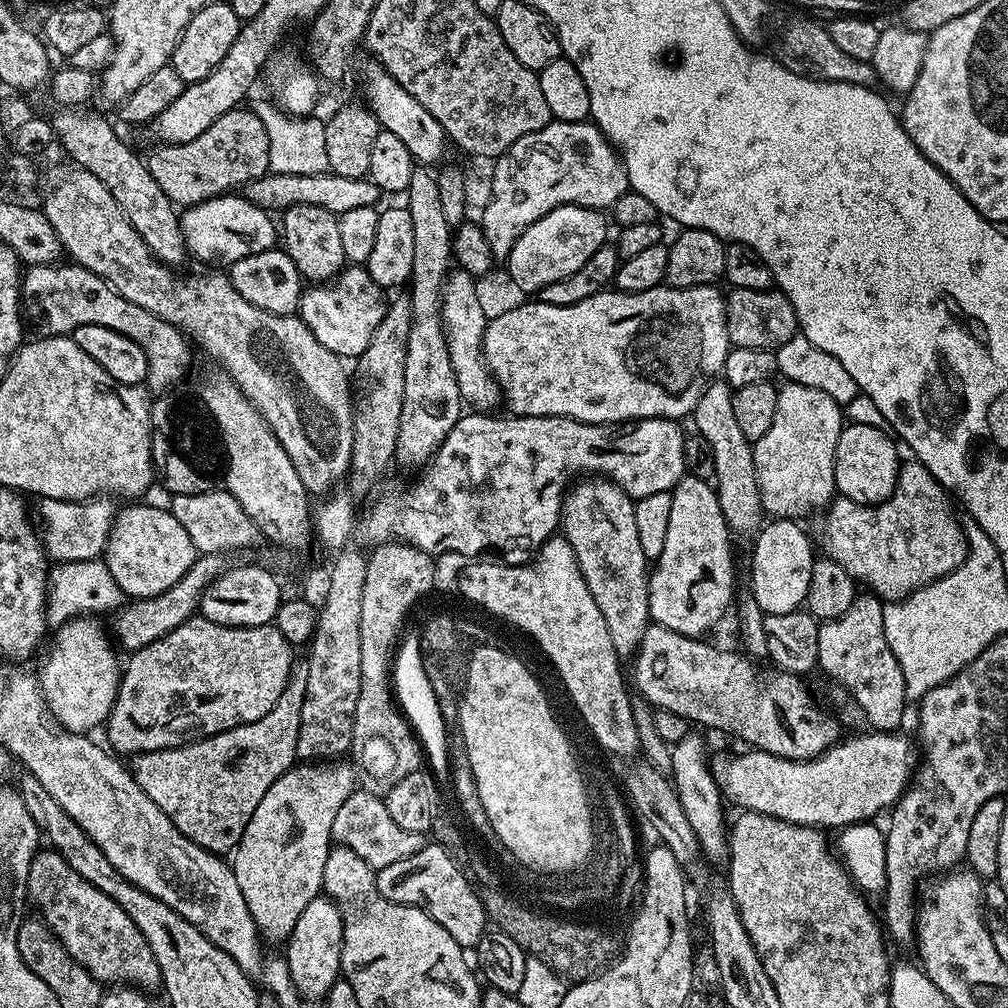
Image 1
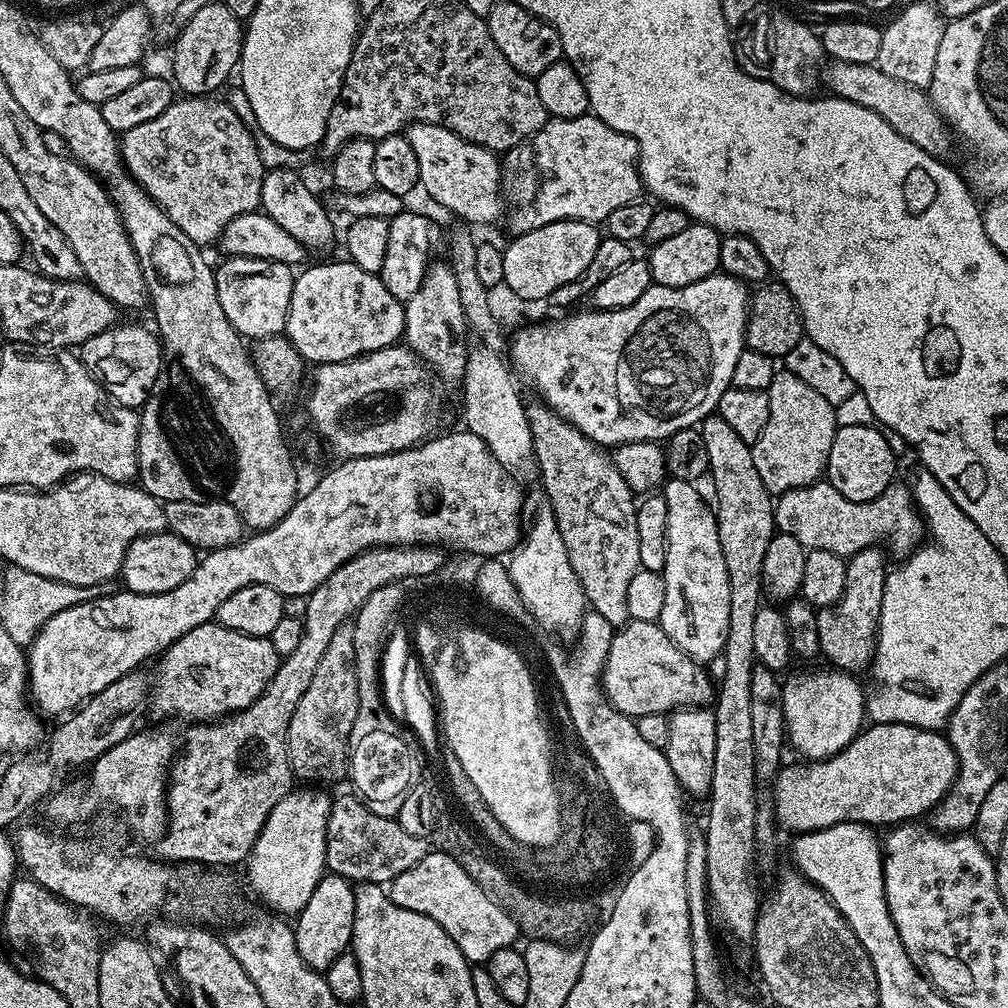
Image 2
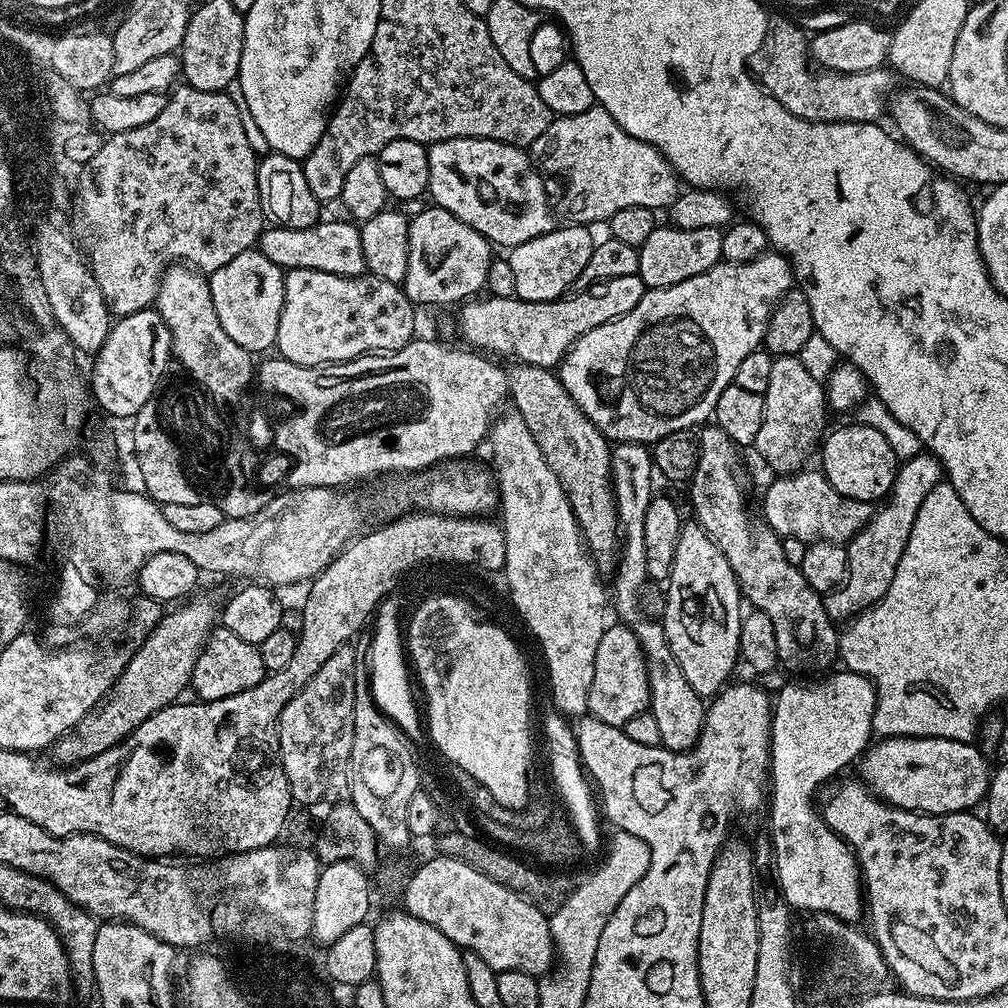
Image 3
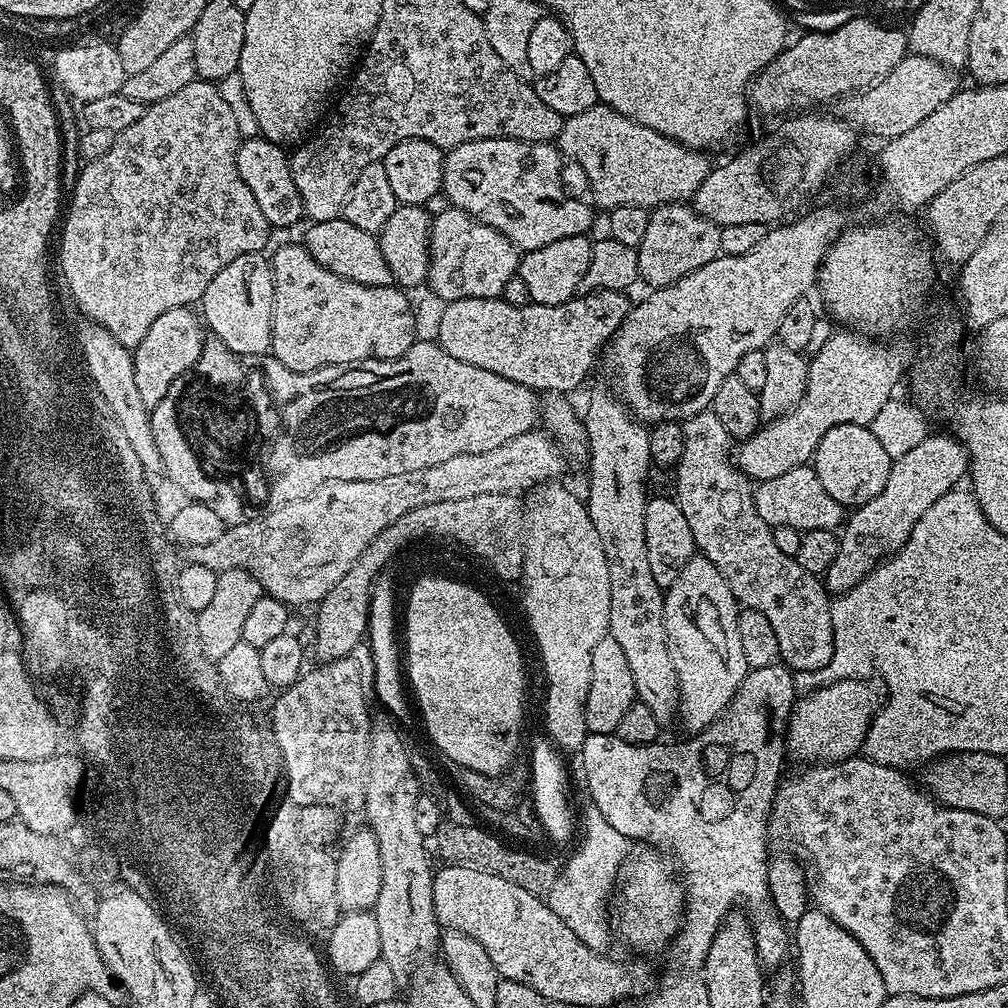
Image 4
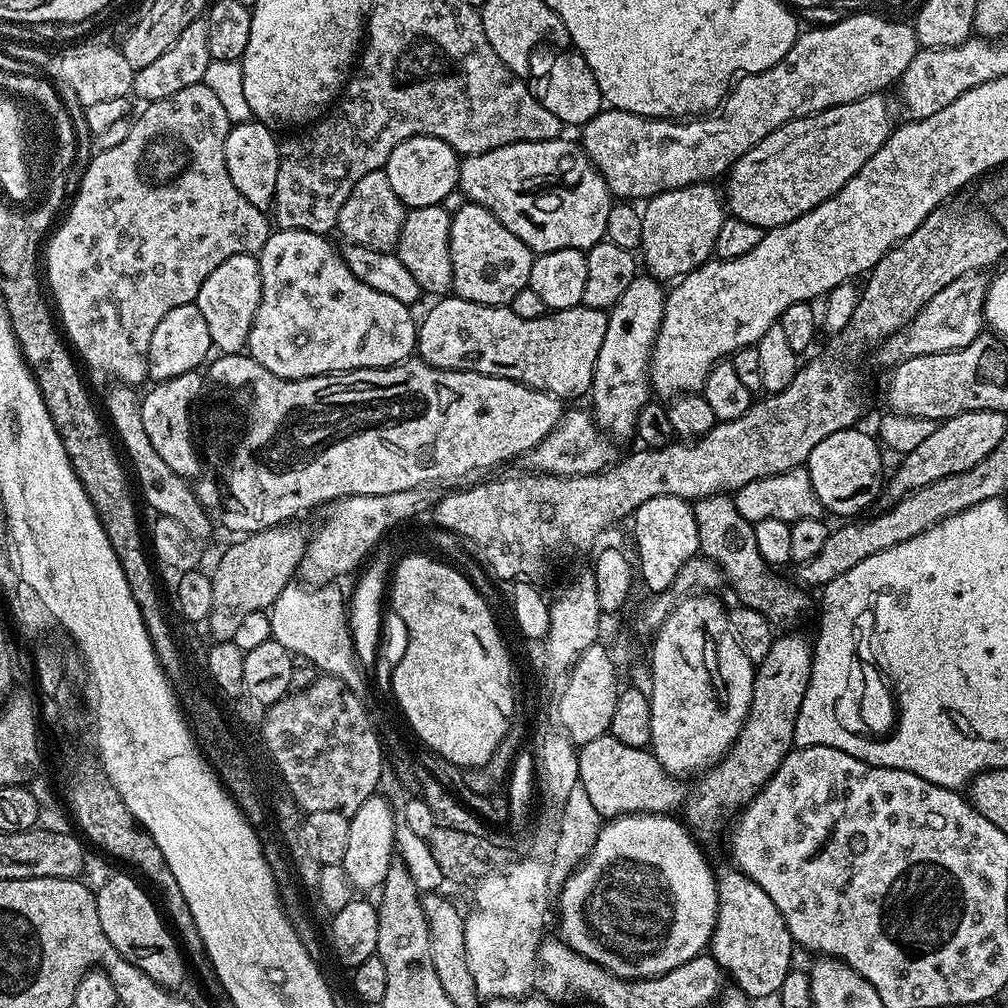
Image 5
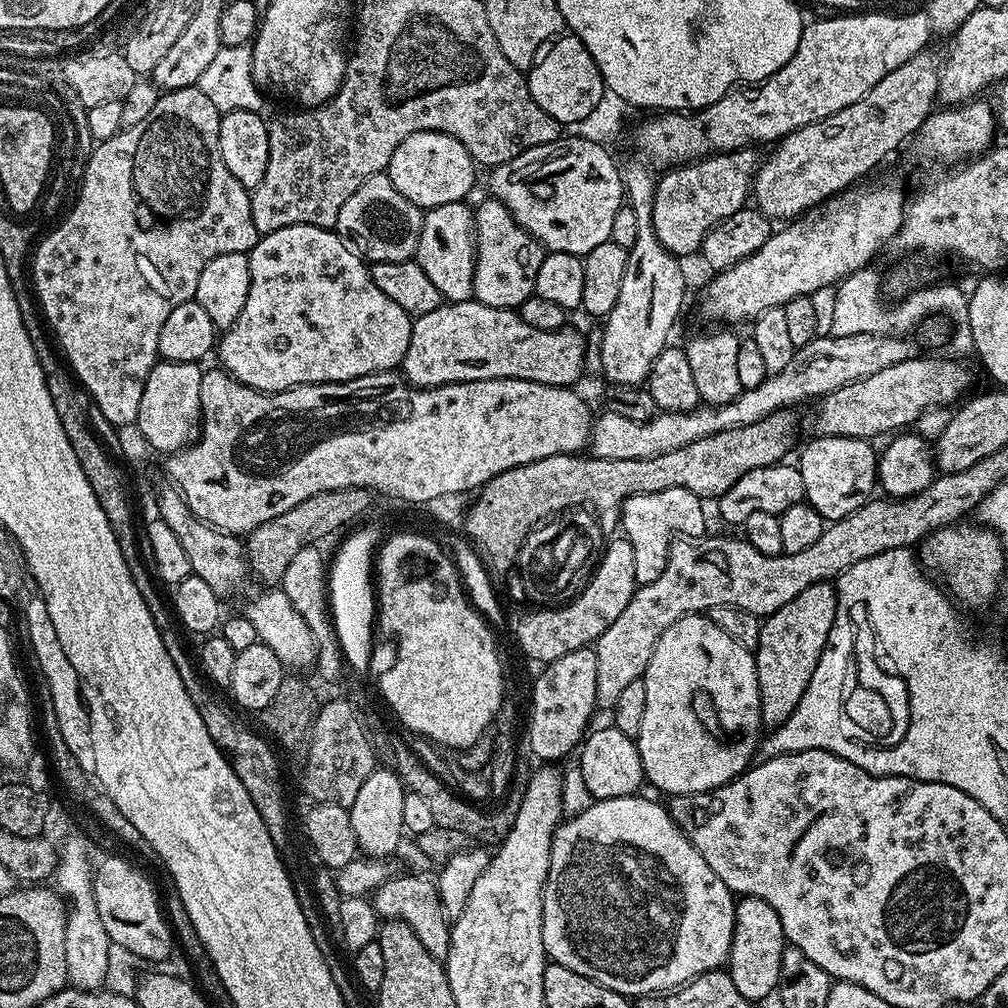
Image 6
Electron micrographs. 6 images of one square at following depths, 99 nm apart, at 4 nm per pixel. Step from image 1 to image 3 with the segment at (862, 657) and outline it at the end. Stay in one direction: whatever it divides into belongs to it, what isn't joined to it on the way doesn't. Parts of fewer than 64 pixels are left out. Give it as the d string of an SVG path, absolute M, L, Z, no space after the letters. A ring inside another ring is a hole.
M912 454L907 458L909 460L905 464L903 461L897 467L892 491L880 506L884 508L877 507L863 530L846 545L848 574L839 588L833 588L824 596L826 614L830 614L834 622L851 621L864 609L871 608L880 601L886 590L890 590L890 582L894 582L898 562L902 562L910 530L914 530L914 518L918 518L918 506L922 506L922 498L926 498L926 494L930 494L930 490L934 490L936 485L941 483L942 469L937 456Z

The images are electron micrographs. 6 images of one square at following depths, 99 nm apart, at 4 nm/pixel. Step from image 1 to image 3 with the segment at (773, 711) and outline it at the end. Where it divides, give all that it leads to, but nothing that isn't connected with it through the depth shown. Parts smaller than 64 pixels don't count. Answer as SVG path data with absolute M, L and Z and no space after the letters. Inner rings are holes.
M609 623L602 634L602 642L598 642L598 654L594 654L594 682L590 682L588 712L610 726L623 728L626 722L630 722L630 718L634 718L634 714L649 711L649 698L650 686L646 674L646 658L634 630L630 630L627 624Z

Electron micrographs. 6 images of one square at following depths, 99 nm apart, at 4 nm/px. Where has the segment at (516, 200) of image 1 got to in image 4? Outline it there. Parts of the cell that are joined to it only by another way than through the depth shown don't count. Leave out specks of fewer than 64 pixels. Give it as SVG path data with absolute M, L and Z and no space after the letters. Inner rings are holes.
M597 102L590 110L582 110L582 114L567 117L558 137L558 147L565 157L580 163L584 176L588 179L588 188L592 191L591 203L597 209L611 210L618 206L642 206L646 209L661 208L664 204L678 204L691 201L696 195L698 186L706 182L712 171L713 161L708 161L703 151L698 148L687 148L666 134L658 134L658 130L650 130L650 126L642 126L614 110L609 104Z

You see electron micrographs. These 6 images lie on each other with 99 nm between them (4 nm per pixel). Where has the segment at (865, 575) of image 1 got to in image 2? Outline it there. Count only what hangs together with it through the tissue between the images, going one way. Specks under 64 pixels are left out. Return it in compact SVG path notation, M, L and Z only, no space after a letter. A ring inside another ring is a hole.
M817 482L808 484L805 488L781 492L774 500L777 529L790 534L790 538L798 538L805 550L830 550L835 556L847 558L867 548L883 545L883 540L888 540L893 554L900 556L896 558L907 558L921 547L926 536L926 525L924 517L920 515L920 509L912 499L911 487L907 483L900 483L893 482L885 492L878 494L878 498L870 502L850 502L850 498L838 494L838 490L834 490L834 486L827 482Z

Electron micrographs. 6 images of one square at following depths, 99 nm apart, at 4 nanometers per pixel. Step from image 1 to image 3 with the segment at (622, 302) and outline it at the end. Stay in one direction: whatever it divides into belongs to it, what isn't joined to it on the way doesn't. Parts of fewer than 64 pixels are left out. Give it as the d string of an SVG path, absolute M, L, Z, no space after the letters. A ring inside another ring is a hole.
M769 250L763 252L758 258L754 258L754 262L742 262L741 264L721 262L702 274L694 274L694 278L686 278L686 282L678 282L674 286L665 288L647 289L642 302L638 302L638 306L634 306L634 310L630 310L630 314L622 314L602 326L594 326L594 330L582 334L582 338L578 338L578 342L574 342L572 349L565 354L558 365L560 382L569 392L570 398L581 408L582 414L609 442L651 446L656 441L666 438L666 434L674 434L674 430L695 429L697 426L703 425L715 413L718 394L722 394L722 390L726 390L726 386L730 386L735 381L736 371L738 365L742 363L742 358L746 358L746 354L757 351L763 345L768 320L771 318L773 310L780 303L780 299L787 292L793 291L793 288L794 273L791 264L788 263L788 257L781 256L775 250Z

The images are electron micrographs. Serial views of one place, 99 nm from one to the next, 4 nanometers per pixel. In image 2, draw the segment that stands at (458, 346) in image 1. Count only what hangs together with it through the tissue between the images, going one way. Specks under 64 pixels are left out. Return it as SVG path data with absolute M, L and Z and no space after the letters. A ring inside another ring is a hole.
M485 347L478 350L469 353L464 379L460 382L463 425L467 431L486 442L487 448L498 458L503 468L518 478L525 478L536 468L533 436L530 434L530 424L525 412L527 405L520 398L509 365L502 362L503 357Z

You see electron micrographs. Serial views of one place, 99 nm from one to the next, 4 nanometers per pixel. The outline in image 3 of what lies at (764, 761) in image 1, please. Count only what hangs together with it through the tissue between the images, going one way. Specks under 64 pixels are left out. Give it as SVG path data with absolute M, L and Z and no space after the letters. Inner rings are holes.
M885 736L860 756L858 776L878 799L893 808L925 812L928 816L966 812L975 809L988 793L990 763L974 745L950 738Z

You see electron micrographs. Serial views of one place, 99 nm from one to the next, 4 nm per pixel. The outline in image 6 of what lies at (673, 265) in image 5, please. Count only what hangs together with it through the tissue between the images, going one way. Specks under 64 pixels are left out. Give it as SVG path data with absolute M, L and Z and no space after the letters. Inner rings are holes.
M749 146L736 152L709 154L702 160L669 168L657 179L652 221L658 242L668 252L677 258L692 256L695 252L697 255L704 247L708 231L749 203L758 167L756 152L755 147Z

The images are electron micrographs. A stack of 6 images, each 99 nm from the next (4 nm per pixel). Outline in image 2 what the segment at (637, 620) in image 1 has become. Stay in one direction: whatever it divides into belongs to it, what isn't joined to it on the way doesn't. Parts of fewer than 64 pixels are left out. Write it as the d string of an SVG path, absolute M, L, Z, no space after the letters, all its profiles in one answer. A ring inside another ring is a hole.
M529 403L525 410L533 436L538 475L544 479L547 501L558 522L570 566L578 574L585 601L613 628L627 623L628 587L641 570L635 493L622 478L615 459L593 443L549 404Z

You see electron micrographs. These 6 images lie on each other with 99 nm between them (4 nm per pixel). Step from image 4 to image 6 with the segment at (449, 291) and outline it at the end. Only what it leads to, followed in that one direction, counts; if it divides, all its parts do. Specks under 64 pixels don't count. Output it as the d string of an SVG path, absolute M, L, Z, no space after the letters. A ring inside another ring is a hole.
M489 198L474 208L476 218L476 265L473 297L480 304L495 308L519 309L526 298L534 295L538 266L546 250L506 210L502 201Z

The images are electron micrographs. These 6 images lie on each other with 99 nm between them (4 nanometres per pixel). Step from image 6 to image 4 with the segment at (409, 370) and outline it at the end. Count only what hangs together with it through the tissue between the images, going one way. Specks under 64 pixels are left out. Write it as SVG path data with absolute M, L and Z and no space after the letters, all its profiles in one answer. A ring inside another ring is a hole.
M598 290L597 292L585 292L577 294L572 299L561 304L533 304L531 302L523 304L521 308L506 302L503 298L491 300L490 298L462 298L461 300L450 300L443 305L444 309L440 312L440 321L436 324L436 336L439 346L450 354L450 358L458 358L458 362L470 362L470 366L482 366L482 370L490 370L502 378L510 378L510 382L518 382L522 386L532 389L537 394L572 394L572 391L583 382L588 376L588 371L592 368L592 363L596 360L596 355L600 352L600 347L607 345L616 331L620 329L620 324L628 317L630 311L630 298L628 292L618 290Z

